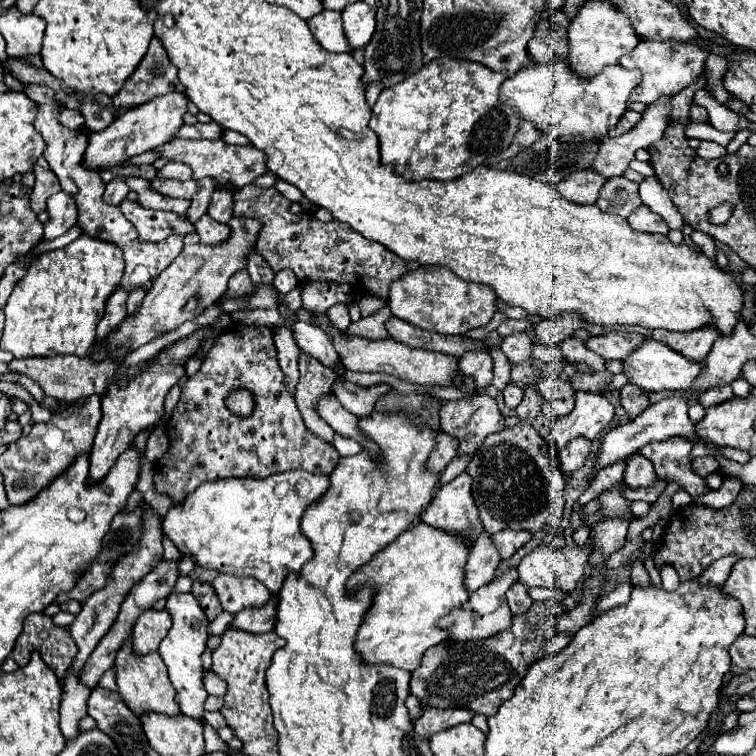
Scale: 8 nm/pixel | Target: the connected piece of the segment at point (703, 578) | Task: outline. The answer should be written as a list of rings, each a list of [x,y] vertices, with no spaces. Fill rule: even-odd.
[[[728,555],[728,557],[722,557],[720,561],[714,561],[696,581],[698,583],[702,583],[702,585],[724,585],[726,583],[726,579],[728,579],[728,575],[730,575],[730,567],[738,561],[740,557],[736,557],[736,555]]]

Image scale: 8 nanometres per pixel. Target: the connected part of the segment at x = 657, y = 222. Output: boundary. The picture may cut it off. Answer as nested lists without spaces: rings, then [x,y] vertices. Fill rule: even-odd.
[[[640,205],[640,209],[636,209],[632,215],[628,215],[628,223],[636,231],[642,231],[642,233],[662,233],[662,235],[668,233],[666,221],[660,215],[652,213],[646,205]]]

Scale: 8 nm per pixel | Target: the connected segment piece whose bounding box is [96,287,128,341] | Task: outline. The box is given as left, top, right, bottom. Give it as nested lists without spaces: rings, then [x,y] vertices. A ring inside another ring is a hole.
[[[120,287],[106,301],[104,317],[100,319],[100,323],[96,327],[96,341],[104,339],[104,335],[108,335],[108,331],[116,331],[116,327],[120,327],[120,323],[126,319],[126,297],[128,297],[128,293]]]

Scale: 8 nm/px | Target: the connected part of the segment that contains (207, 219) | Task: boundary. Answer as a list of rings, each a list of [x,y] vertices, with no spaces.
[[[208,213],[202,215],[202,219],[198,219],[194,223],[194,229],[200,235],[200,243],[204,243],[204,245],[218,245],[230,235],[228,225],[216,223]]]

